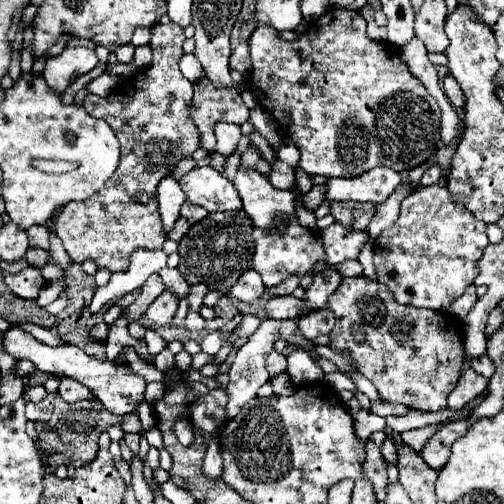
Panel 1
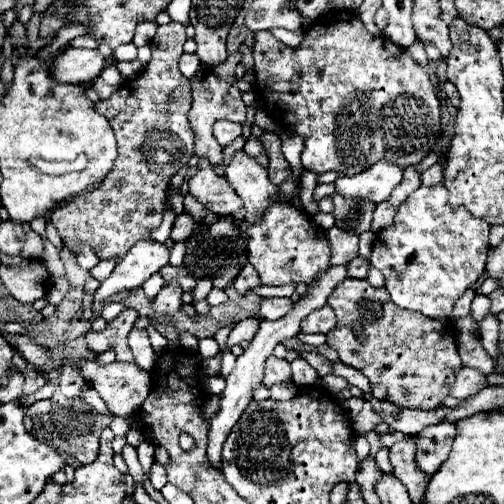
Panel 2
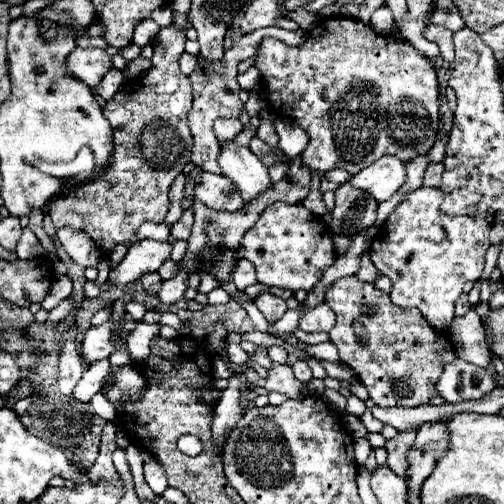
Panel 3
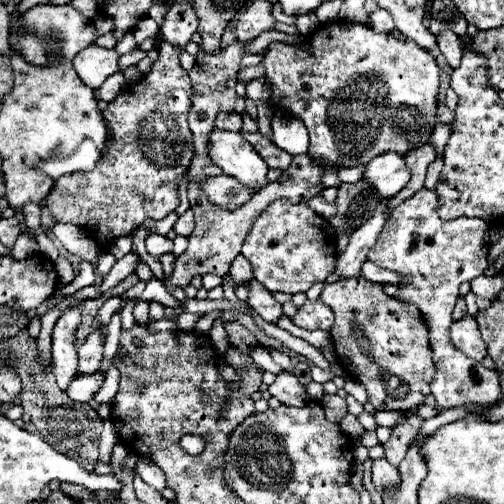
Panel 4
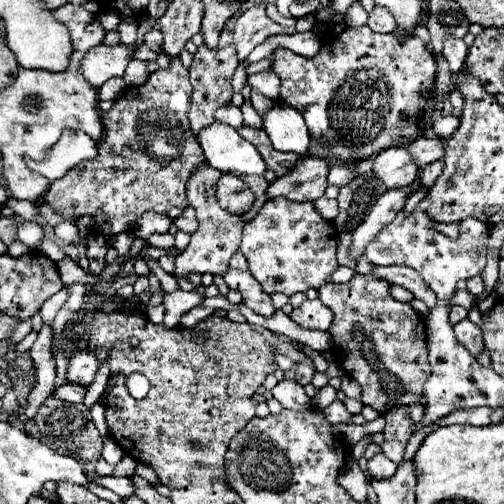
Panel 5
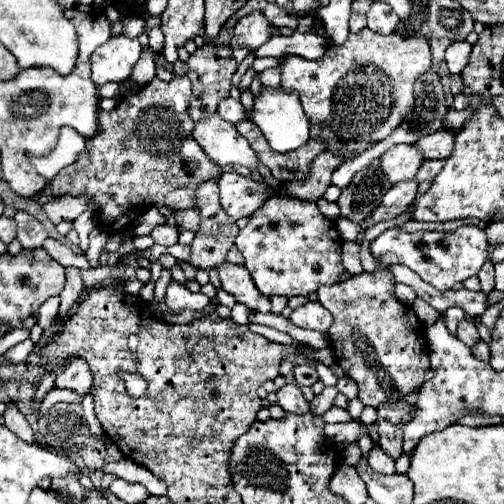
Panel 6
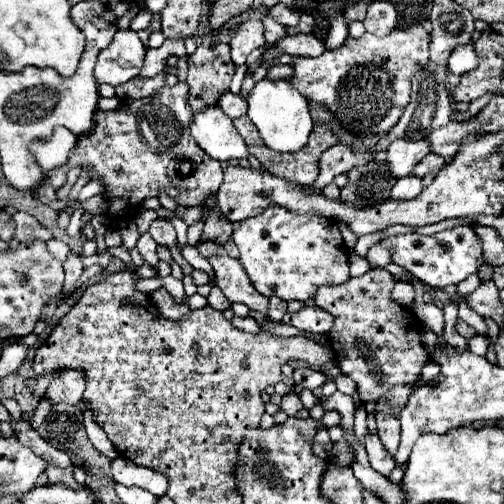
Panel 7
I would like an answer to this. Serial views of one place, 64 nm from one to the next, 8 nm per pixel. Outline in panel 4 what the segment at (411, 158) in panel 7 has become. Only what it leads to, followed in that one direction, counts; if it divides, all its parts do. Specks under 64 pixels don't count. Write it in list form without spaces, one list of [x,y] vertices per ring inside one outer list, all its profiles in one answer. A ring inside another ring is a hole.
[[[386,152],[376,156],[364,174],[364,180],[368,180],[380,194],[380,198],[390,198],[398,194],[410,180],[410,170],[404,164],[404,156],[396,152]]]

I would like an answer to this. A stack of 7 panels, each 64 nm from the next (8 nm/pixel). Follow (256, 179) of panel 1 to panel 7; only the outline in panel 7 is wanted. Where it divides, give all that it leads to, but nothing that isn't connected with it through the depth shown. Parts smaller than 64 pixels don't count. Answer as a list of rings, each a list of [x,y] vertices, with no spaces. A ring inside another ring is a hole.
[[[218,106],[196,112],[190,122],[190,132],[196,144],[214,160],[228,162],[232,158],[244,160],[248,156],[244,138],[236,132],[232,120],[224,116]]]

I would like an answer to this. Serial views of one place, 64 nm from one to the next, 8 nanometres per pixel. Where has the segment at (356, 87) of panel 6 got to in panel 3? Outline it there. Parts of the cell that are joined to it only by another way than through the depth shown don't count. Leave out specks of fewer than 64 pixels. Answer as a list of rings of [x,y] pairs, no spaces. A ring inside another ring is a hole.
[[[340,16],[320,20],[316,24],[316,28],[308,34],[308,40],[302,46],[286,46],[284,42],[280,42],[276,38],[266,38],[260,44],[260,52],[256,54],[256,64],[254,66],[262,72],[262,78],[266,80],[268,104],[274,110],[280,110],[280,112],[272,112],[272,114],[280,116],[280,118],[290,118],[292,122],[296,122],[298,126],[302,126],[310,134],[310,144],[302,152],[302,160],[308,168],[312,168],[316,172],[328,172],[332,168],[344,168],[350,174],[356,174],[362,168],[366,168],[368,164],[372,164],[372,160],[378,160],[380,156],[398,156],[402,162],[408,162],[414,156],[426,154],[432,148],[434,140],[436,140],[440,92],[438,92],[438,76],[436,76],[436,68],[434,68],[432,60],[422,56],[410,42],[398,42],[390,34],[376,34],[370,26],[362,24],[360,20],[350,20],[350,18],[340,18]]]

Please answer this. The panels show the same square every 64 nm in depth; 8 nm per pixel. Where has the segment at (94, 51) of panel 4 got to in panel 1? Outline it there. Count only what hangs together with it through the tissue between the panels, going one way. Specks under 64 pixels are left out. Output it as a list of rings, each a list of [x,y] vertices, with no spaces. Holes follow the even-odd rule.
[[[64,48],[60,56],[46,62],[42,76],[52,90],[62,94],[78,76],[94,70],[96,64],[98,56],[92,48]]]

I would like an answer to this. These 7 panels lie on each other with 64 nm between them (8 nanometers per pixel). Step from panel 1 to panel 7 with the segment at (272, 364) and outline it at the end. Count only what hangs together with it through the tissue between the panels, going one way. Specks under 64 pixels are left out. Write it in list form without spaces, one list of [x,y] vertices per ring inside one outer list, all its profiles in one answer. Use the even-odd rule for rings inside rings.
[[[296,394],[284,396],[284,398],[282,398],[280,408],[282,408],[288,416],[294,416],[294,418],[310,418],[308,410],[302,406],[302,402],[300,402],[300,398],[298,398]]]

